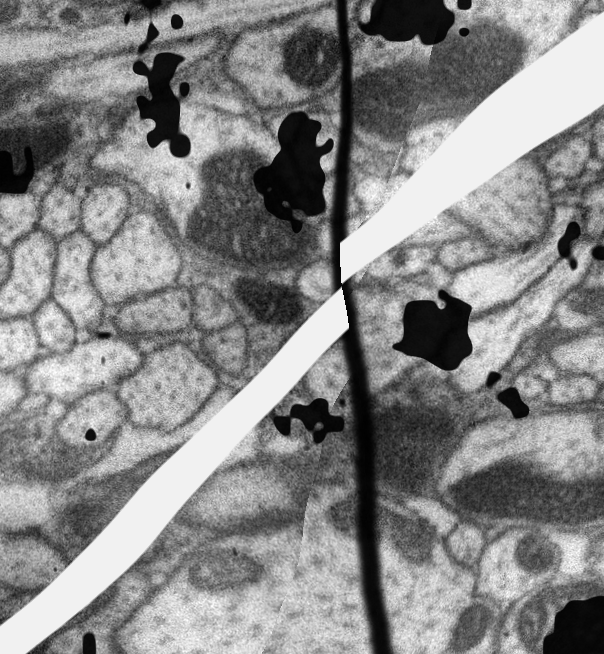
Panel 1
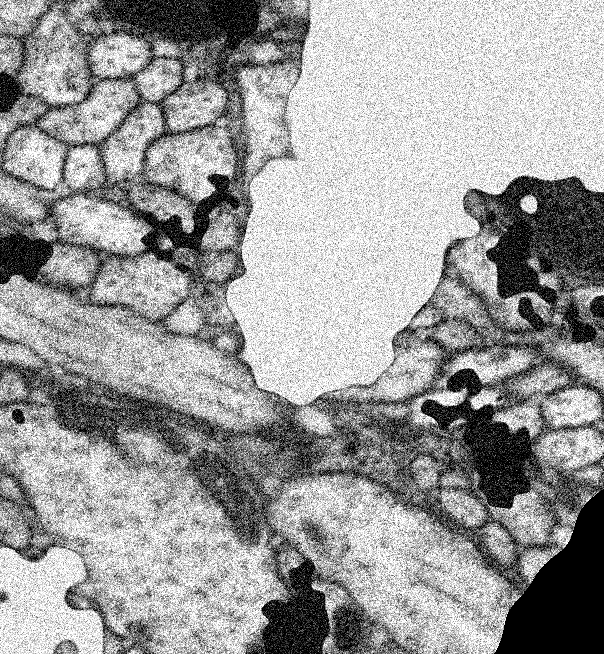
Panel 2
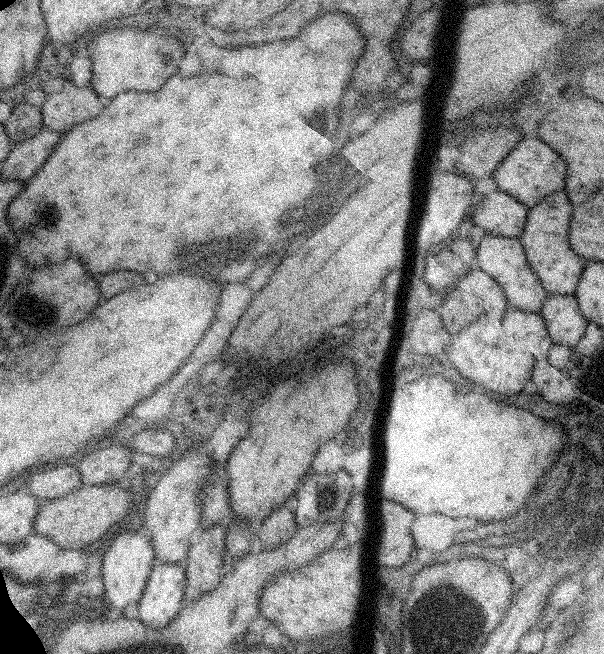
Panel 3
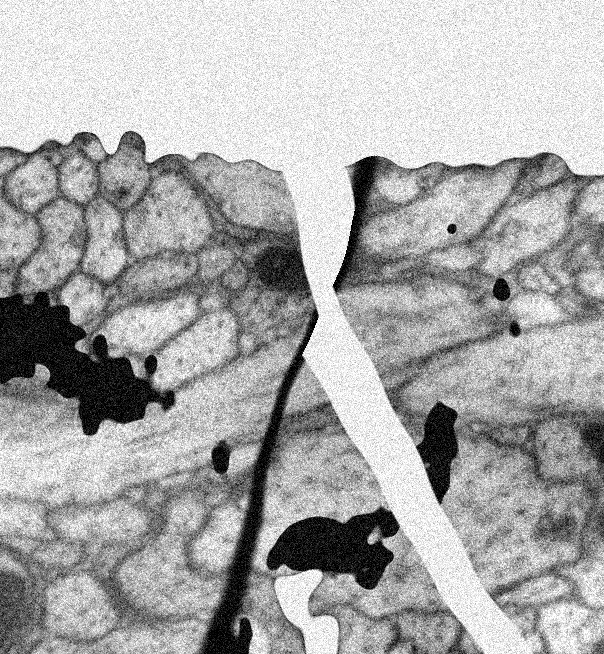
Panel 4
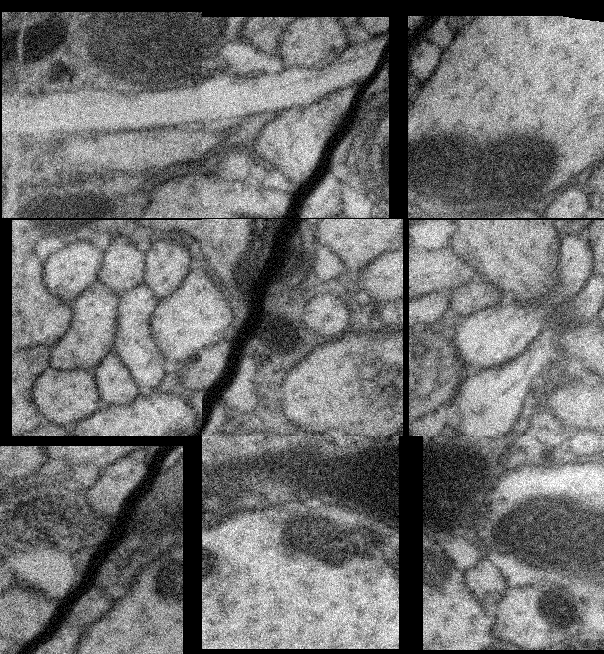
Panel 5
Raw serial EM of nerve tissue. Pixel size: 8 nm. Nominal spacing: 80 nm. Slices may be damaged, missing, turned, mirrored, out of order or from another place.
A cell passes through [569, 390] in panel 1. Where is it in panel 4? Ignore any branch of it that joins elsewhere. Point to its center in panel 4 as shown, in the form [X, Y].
[603, 284]

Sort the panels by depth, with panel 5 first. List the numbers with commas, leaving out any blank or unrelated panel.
5, 1, 2, 3, 4

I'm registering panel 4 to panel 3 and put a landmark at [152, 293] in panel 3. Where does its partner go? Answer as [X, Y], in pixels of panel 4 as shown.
[483, 412]

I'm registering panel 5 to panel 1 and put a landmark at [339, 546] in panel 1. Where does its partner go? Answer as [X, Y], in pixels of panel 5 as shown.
[284, 569]

